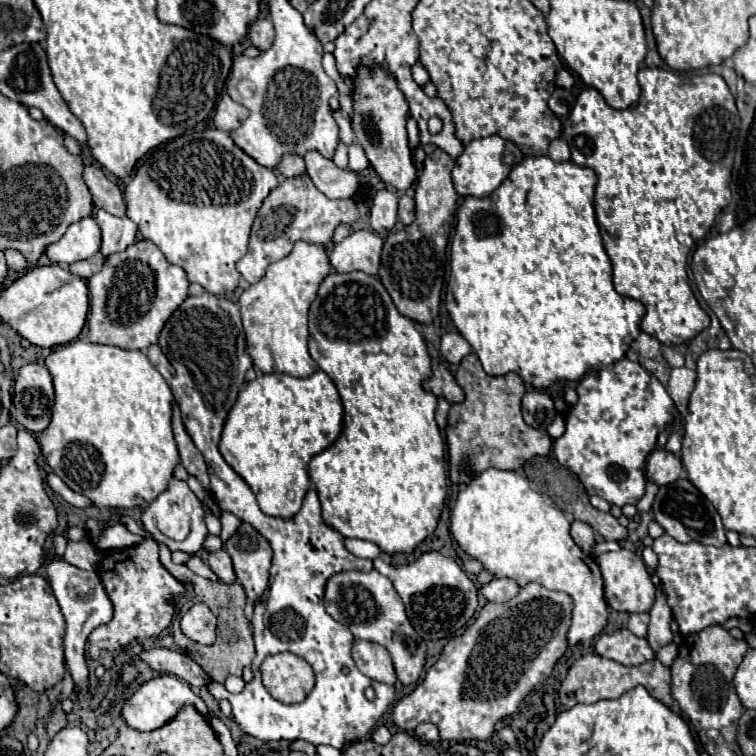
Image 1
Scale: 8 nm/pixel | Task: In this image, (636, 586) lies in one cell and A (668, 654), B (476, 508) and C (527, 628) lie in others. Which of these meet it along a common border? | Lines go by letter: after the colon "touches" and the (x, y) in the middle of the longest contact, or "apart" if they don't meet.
A: apart
B: touches (603, 593)
C: apart

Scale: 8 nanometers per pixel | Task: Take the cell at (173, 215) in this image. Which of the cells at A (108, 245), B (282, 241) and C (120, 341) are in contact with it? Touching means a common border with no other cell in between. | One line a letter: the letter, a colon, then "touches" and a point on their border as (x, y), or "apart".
A: touches (134, 223)
B: touches (251, 229)
C: touches (166, 258)

